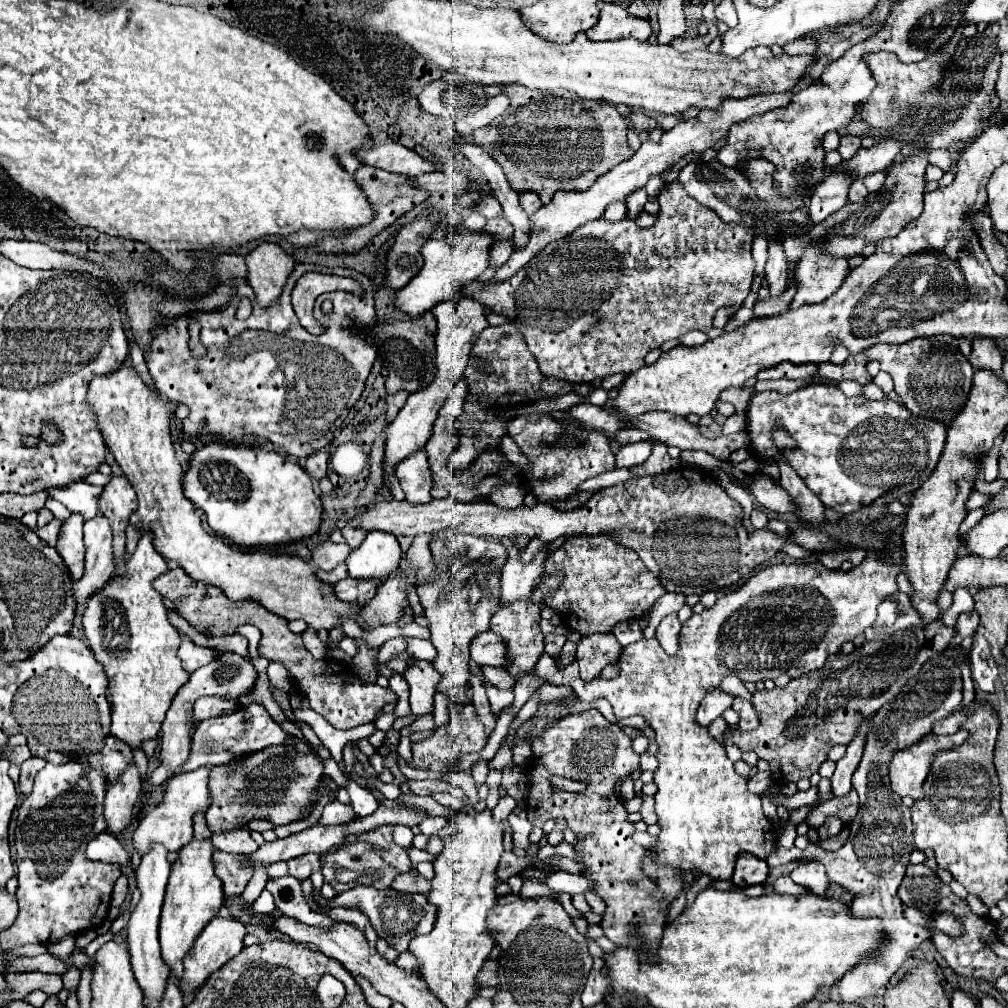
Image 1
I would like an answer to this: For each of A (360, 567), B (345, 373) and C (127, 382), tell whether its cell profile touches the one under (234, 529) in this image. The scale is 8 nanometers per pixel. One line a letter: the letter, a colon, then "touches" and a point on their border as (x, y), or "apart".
A: apart
B: touches (223, 441)
C: touches (235, 543)

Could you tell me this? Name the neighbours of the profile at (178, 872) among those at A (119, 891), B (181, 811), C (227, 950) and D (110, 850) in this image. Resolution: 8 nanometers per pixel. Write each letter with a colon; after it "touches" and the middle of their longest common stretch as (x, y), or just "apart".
A: apart
B: touches (193, 829)
C: touches (192, 947)
D: apart

